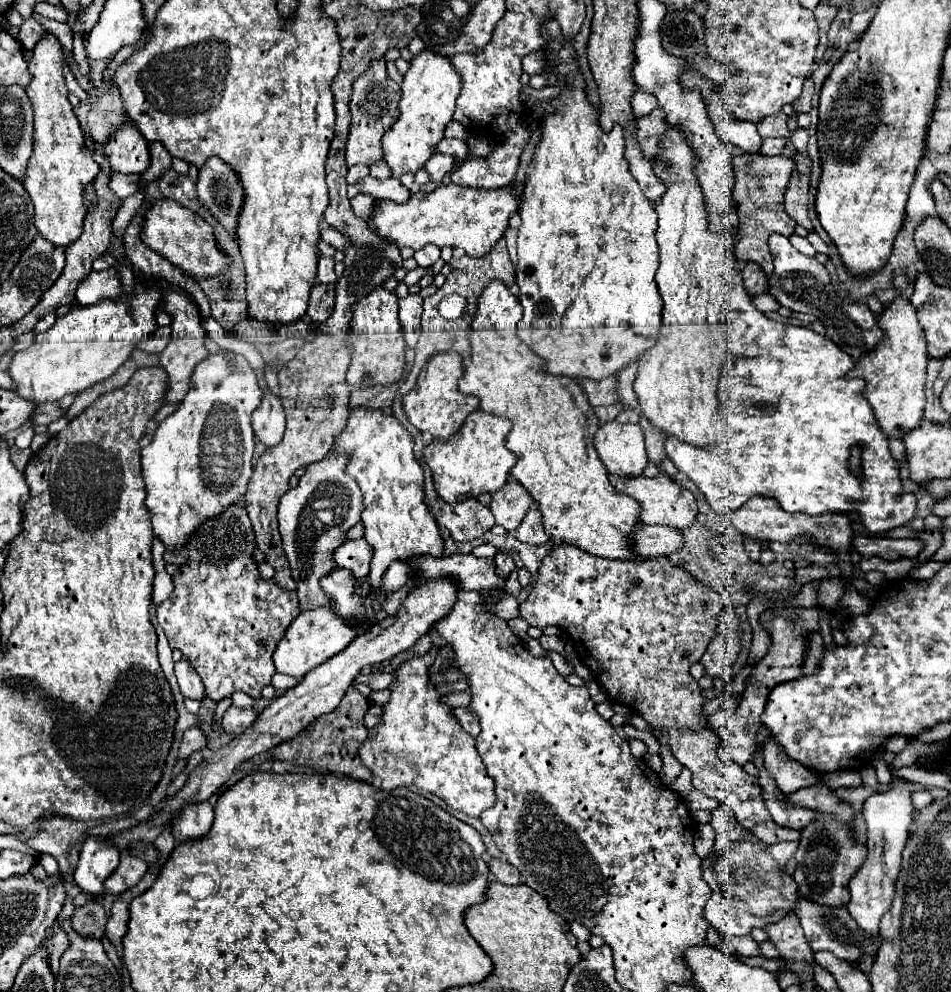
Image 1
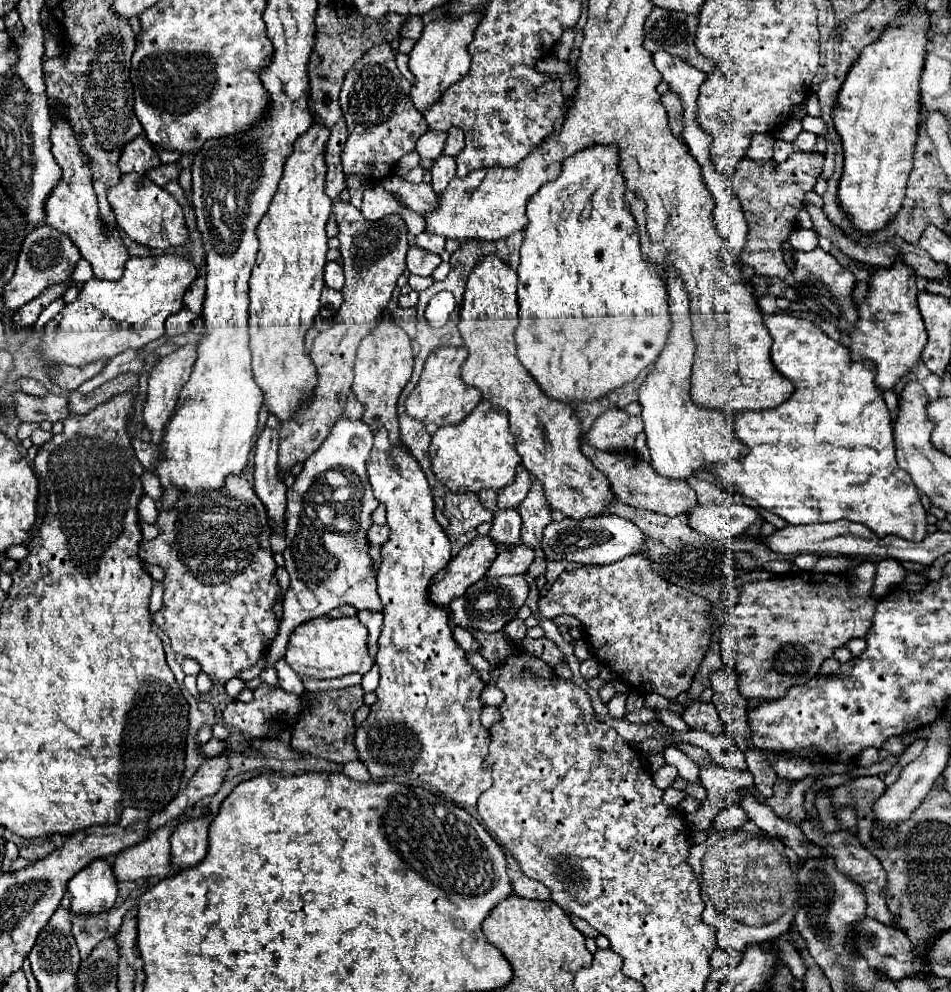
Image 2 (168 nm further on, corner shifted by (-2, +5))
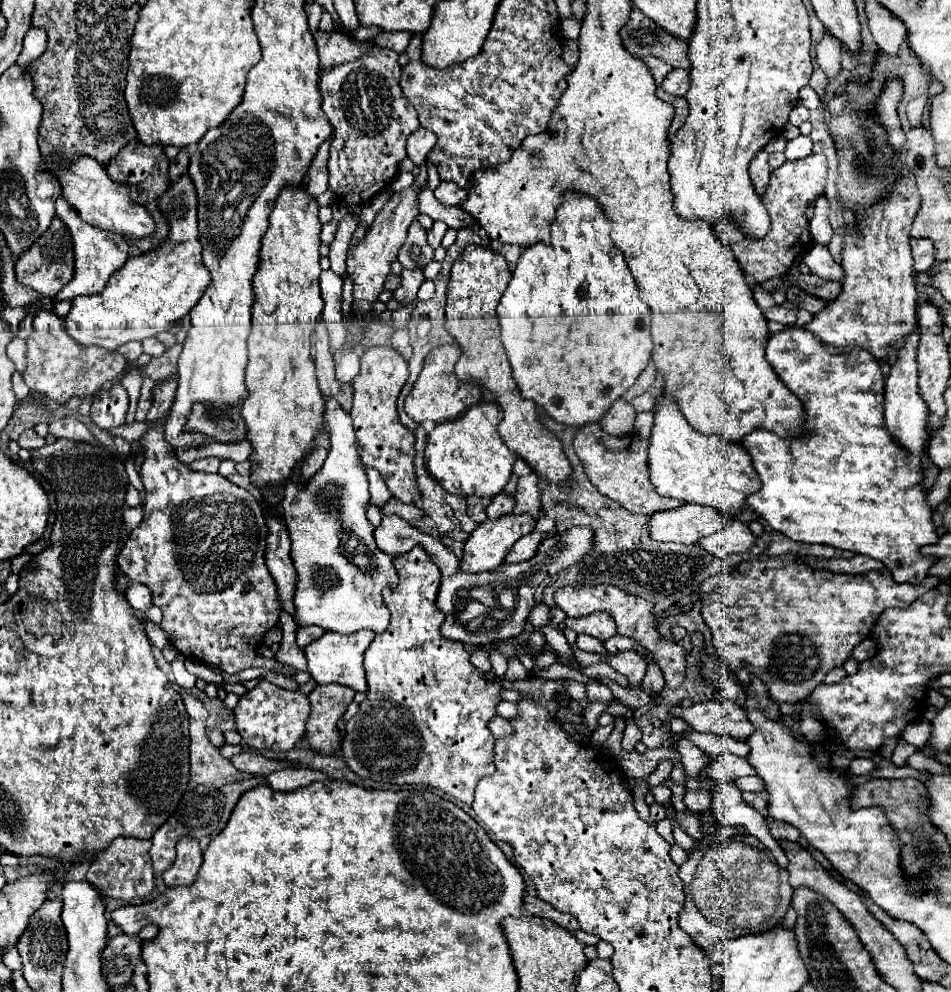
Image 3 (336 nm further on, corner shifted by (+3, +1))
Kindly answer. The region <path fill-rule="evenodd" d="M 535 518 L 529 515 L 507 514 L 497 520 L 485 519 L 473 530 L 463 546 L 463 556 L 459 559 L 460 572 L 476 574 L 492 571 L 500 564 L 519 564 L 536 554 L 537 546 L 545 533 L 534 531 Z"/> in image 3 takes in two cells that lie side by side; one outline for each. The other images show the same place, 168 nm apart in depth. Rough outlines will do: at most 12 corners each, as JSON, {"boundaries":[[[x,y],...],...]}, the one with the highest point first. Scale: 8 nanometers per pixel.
{"boundaries":[[[535,518],[485,519],[463,546],[460,572],[492,571]],[[532,531],[516,541],[503,564],[519,564],[536,554],[545,533]]]}

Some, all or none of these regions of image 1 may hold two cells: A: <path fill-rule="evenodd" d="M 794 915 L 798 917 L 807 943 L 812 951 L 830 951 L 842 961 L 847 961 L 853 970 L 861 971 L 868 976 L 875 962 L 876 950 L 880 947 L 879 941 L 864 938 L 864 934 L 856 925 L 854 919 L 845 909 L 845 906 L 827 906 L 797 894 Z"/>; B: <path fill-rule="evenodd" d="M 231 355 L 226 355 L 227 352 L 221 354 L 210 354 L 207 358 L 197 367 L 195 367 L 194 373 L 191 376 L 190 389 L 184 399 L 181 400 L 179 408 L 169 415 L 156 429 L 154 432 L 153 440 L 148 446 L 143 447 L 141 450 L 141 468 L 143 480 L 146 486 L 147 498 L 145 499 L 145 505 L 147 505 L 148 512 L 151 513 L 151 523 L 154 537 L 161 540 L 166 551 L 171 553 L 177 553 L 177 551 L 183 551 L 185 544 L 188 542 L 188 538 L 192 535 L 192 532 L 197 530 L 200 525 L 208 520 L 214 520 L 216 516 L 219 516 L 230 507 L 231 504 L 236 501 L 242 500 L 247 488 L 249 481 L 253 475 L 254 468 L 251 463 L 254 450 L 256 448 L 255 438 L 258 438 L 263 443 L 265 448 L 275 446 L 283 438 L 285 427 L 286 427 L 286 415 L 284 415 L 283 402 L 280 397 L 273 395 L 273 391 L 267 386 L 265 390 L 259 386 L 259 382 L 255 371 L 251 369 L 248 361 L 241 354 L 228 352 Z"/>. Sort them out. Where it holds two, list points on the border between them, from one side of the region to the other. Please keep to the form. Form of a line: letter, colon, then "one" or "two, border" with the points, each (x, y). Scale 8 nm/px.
A: two, border (875, 954), (863, 953), (855, 961), (848, 962)
B: two, border (262, 391), (260, 402), (251, 413), (252, 431), (256, 437)

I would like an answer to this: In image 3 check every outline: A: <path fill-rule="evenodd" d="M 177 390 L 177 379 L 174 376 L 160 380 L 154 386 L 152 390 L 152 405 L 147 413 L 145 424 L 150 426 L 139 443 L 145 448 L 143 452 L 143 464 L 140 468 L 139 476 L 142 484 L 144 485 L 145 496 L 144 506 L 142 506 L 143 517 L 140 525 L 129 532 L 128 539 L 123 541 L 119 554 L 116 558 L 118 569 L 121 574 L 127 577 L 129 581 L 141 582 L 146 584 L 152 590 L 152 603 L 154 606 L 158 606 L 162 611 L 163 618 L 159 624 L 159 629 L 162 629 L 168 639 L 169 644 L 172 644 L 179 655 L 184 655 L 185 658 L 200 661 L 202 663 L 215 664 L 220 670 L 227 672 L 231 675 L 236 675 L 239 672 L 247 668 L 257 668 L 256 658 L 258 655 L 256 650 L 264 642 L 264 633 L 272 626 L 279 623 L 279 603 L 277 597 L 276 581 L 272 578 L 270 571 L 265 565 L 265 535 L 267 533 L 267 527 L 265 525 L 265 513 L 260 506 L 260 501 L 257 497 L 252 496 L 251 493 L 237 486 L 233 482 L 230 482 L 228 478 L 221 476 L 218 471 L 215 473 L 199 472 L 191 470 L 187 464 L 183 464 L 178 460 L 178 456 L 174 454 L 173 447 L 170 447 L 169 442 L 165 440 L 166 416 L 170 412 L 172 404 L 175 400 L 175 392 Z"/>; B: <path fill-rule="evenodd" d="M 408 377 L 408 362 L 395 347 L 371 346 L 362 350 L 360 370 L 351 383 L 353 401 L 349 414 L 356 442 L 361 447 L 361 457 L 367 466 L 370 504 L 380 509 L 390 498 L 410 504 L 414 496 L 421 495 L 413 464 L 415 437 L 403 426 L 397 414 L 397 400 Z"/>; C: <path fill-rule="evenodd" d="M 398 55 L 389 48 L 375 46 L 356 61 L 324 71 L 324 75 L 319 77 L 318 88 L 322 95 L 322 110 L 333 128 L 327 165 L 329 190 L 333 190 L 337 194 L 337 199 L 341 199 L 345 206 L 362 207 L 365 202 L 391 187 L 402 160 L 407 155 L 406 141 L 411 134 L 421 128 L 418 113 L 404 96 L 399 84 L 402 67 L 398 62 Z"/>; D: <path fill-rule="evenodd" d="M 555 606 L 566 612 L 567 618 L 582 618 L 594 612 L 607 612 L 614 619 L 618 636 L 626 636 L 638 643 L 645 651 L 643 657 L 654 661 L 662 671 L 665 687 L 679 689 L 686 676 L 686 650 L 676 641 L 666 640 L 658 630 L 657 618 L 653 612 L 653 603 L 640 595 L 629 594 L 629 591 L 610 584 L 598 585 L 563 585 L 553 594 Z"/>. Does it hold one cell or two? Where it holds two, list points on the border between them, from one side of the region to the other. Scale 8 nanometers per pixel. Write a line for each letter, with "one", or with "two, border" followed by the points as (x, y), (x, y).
A: one
B: two, border (367, 467), (373, 467), (377, 471), (387, 490), (393, 496)
C: one
D: one

